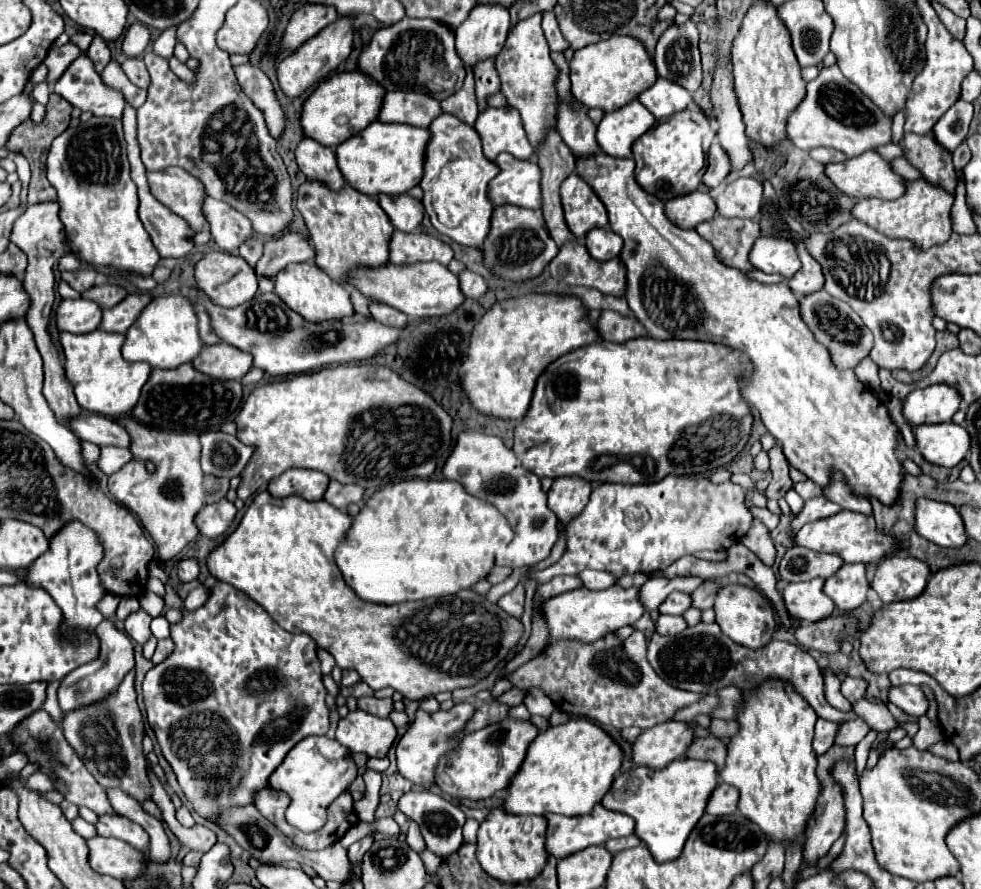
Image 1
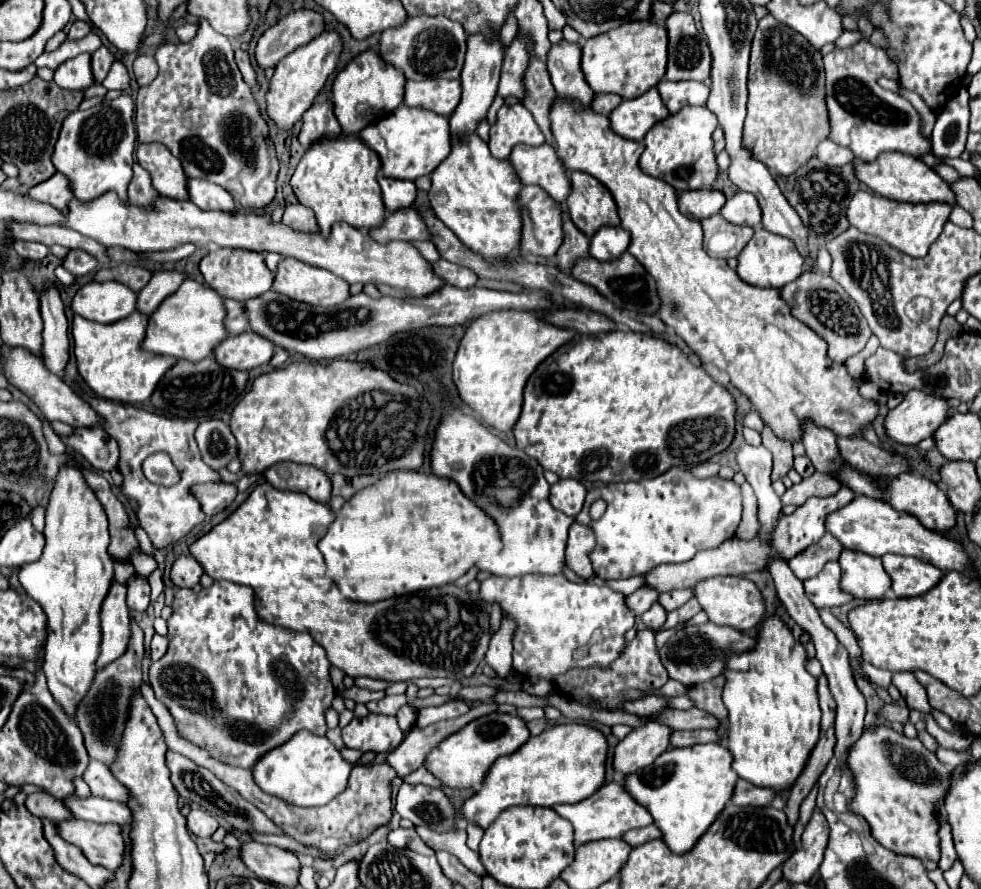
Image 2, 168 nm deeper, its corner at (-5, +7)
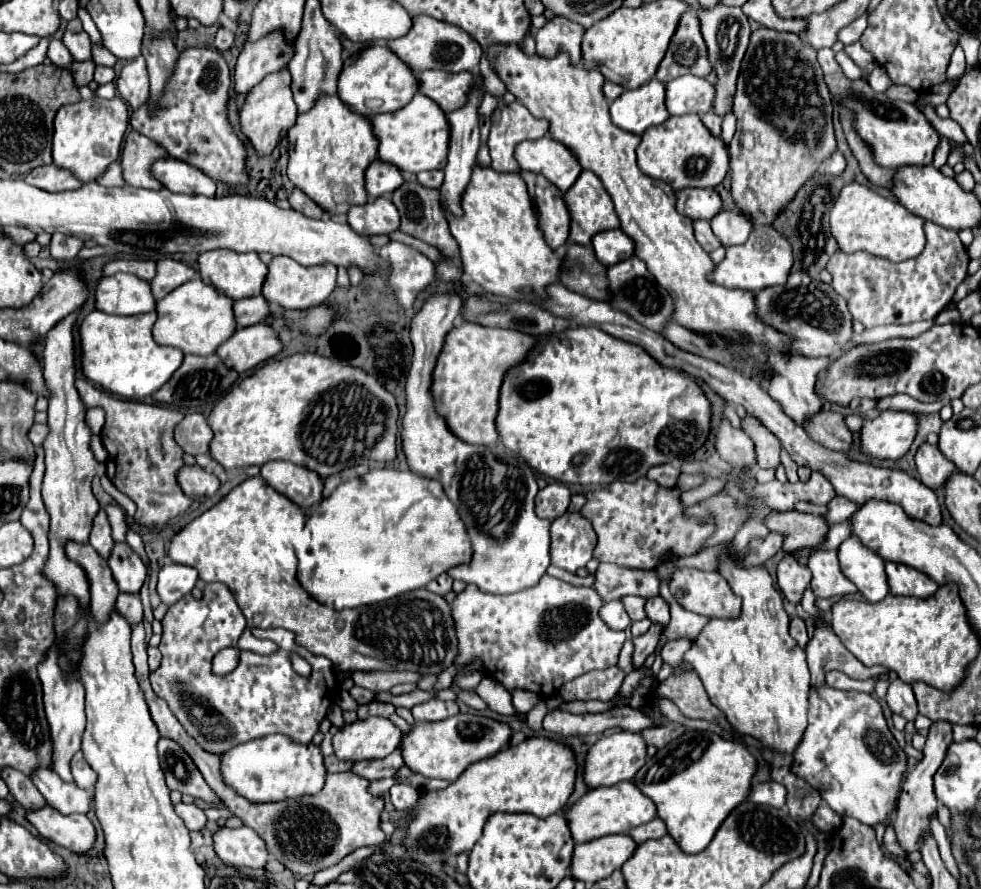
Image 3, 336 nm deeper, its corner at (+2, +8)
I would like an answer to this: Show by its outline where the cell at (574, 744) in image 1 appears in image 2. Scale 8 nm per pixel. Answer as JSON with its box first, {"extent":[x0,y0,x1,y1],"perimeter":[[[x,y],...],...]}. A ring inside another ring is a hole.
{"extent":[462,722,608,828],"perimeter":[[[582,722],[556,724],[532,736],[520,750],[498,758],[488,772],[482,788],[464,802],[462,816],[488,828],[506,808],[518,804],[544,806],[576,804],[590,798],[606,780],[608,742],[606,736]]]}

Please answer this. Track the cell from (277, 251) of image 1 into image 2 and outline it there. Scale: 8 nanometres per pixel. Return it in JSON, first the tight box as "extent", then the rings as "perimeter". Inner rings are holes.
{"extent":[282,204,318,232],"perimeter":[[[294,204],[294,206],[288,206],[284,210],[284,216],[282,216],[282,222],[284,224],[290,224],[290,228],[296,228],[300,232],[316,232],[318,226],[316,226],[316,218],[314,218],[314,212],[302,204]]]}

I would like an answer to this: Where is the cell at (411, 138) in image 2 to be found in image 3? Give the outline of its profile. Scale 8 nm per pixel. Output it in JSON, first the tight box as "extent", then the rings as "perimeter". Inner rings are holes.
{"extent":[373,93,449,173],"perimeter":[[[417,93],[409,105],[395,113],[373,117],[373,131],[379,139],[379,159],[397,165],[401,171],[421,173],[443,169],[449,151],[449,123],[447,113],[433,103],[433,99]]]}

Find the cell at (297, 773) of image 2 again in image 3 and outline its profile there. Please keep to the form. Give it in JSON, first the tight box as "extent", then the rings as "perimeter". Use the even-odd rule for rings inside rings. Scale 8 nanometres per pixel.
{"extent":[221,735,325,803],"perimeter":[[[267,735],[261,739],[251,739],[249,743],[239,743],[237,747],[221,755],[221,777],[225,785],[237,791],[251,803],[283,801],[301,795],[315,795],[325,783],[323,755],[317,745],[299,745],[285,735]]]}

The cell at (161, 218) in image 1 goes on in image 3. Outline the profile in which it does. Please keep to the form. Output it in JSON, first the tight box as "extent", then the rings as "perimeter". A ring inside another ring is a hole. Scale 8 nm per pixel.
{"extent":[97,163,127,187],"perimeter":[[[119,163],[109,165],[109,171],[105,171],[105,175],[101,175],[101,179],[97,179],[97,183],[101,183],[103,187],[125,187],[127,185],[121,177]]]}

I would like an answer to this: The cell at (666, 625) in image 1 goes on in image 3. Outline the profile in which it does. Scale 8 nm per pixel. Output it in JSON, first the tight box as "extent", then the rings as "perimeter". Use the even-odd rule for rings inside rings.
{"extent":[621,597,647,621],"perimeter":[[[621,597],[621,603],[623,603],[627,615],[629,615],[633,621],[639,621],[639,619],[645,619],[645,617],[647,617],[645,611],[643,611],[645,599],[641,599],[641,597]]]}

